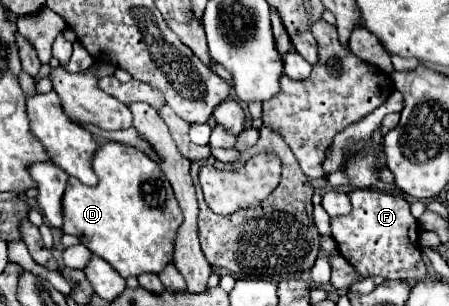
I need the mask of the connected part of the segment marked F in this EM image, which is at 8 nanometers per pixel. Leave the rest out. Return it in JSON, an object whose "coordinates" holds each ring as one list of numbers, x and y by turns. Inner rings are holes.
{"coordinates":[[354,190,348,196,352,200,352,212,332,218,332,236,340,254,362,278,382,276,384,280,422,280,426,276,426,266,418,246,420,226,410,214,410,204,402,196,376,190]]}

